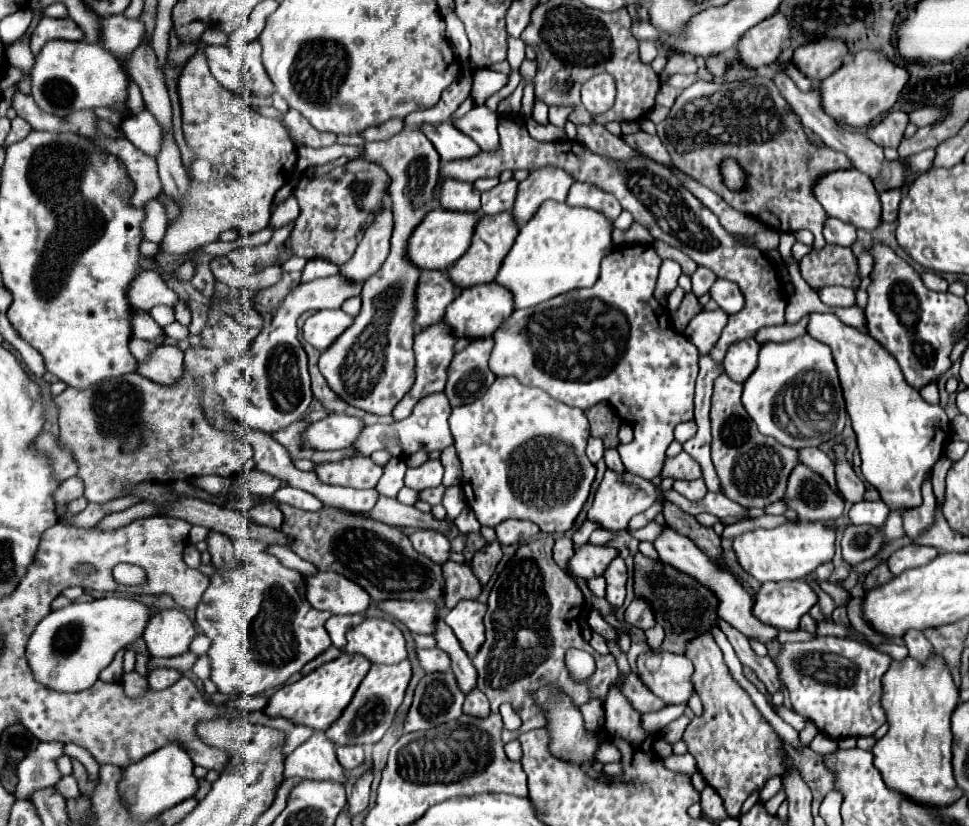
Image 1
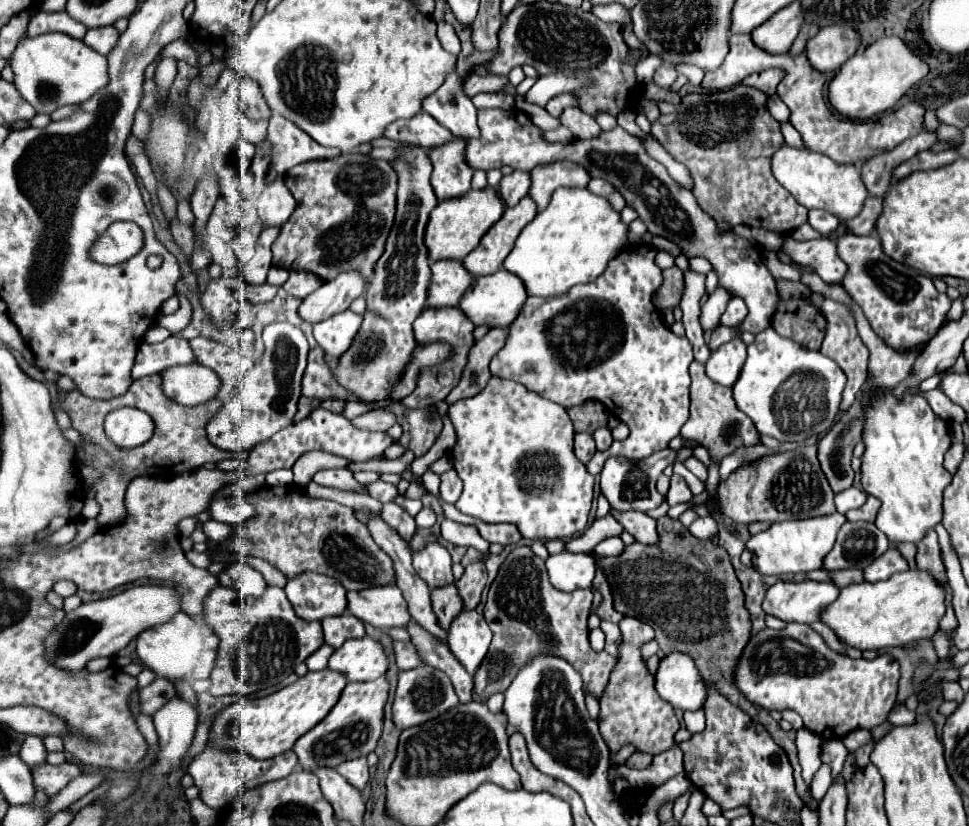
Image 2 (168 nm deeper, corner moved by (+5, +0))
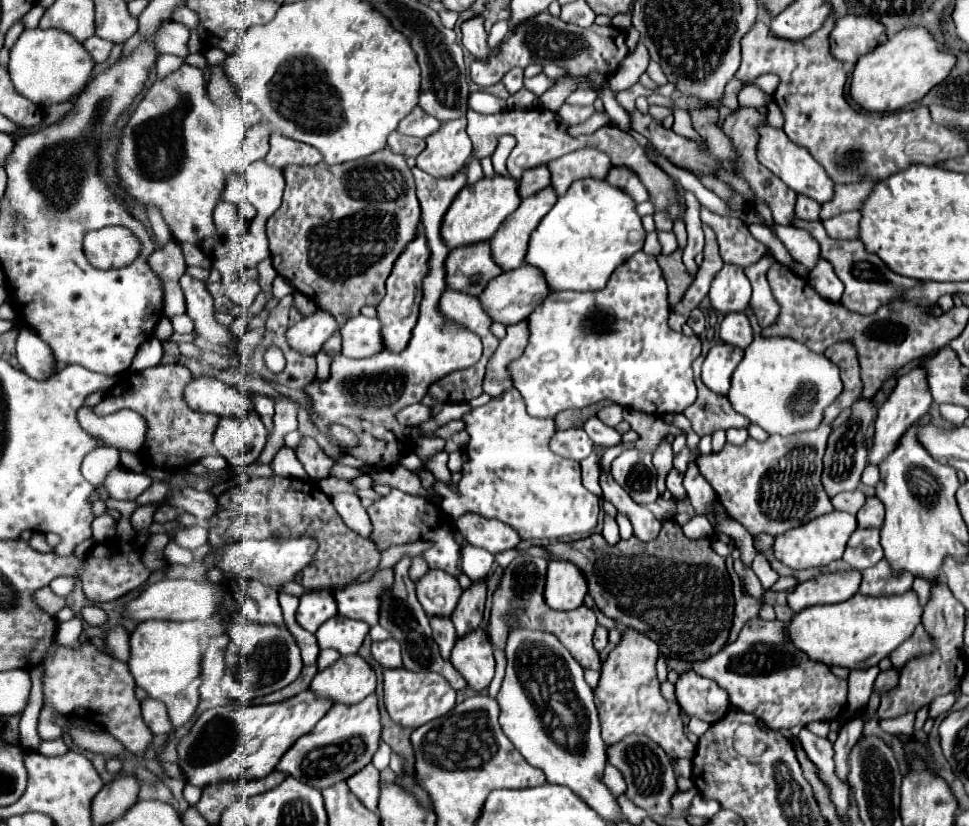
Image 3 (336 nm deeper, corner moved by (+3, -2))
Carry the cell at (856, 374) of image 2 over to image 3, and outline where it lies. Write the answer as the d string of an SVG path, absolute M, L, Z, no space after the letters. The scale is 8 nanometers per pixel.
M839 341L831 345L825 351L825 357L839 365L843 393L833 405L829 405L829 409L825 409L825 421L815 431L803 431L789 437L771 435L765 443L759 443L749 437L743 447L725 445L721 453L699 455L697 459L701 475L715 489L717 499L721 501L729 517L739 521L751 535L779 535L787 529L793 529L833 511L831 499L821 483L821 459L825 453L827 437L831 433L831 421L841 413L841 409L851 407L861 397L863 381L859 353L851 341Z

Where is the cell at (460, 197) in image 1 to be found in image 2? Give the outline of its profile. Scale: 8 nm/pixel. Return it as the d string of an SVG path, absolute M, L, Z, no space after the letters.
M453 137L451 143L443 143L443 147L433 147L427 151L429 159L433 161L431 185L439 199L459 197L471 189L473 169L463 159L465 145L465 139Z

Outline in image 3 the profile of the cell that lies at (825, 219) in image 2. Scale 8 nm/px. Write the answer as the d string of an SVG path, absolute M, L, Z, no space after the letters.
M801 197L797 199L797 217L803 221L821 221L819 217L821 213L821 205L809 197Z

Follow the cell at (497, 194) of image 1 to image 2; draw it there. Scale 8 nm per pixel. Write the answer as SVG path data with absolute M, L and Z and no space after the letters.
M513 171L505 175L499 183L499 193L507 207L515 207L531 189L531 175L527 171Z

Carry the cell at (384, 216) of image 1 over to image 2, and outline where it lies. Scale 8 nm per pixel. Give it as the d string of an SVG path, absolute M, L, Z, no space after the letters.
M349 271L349 273L341 273L337 279L323 283L317 291L313 291L309 297L303 299L303 303L299 305L299 317L311 325L347 311L351 301L363 295L365 281L359 273Z

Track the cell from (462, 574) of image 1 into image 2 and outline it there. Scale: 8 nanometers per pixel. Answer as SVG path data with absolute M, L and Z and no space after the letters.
M447 585L447 587L439 587L439 589L431 591L431 607L437 617L437 623L447 633L455 615L459 615L459 611L463 611L463 601L461 601L459 593L455 591L455 585Z

